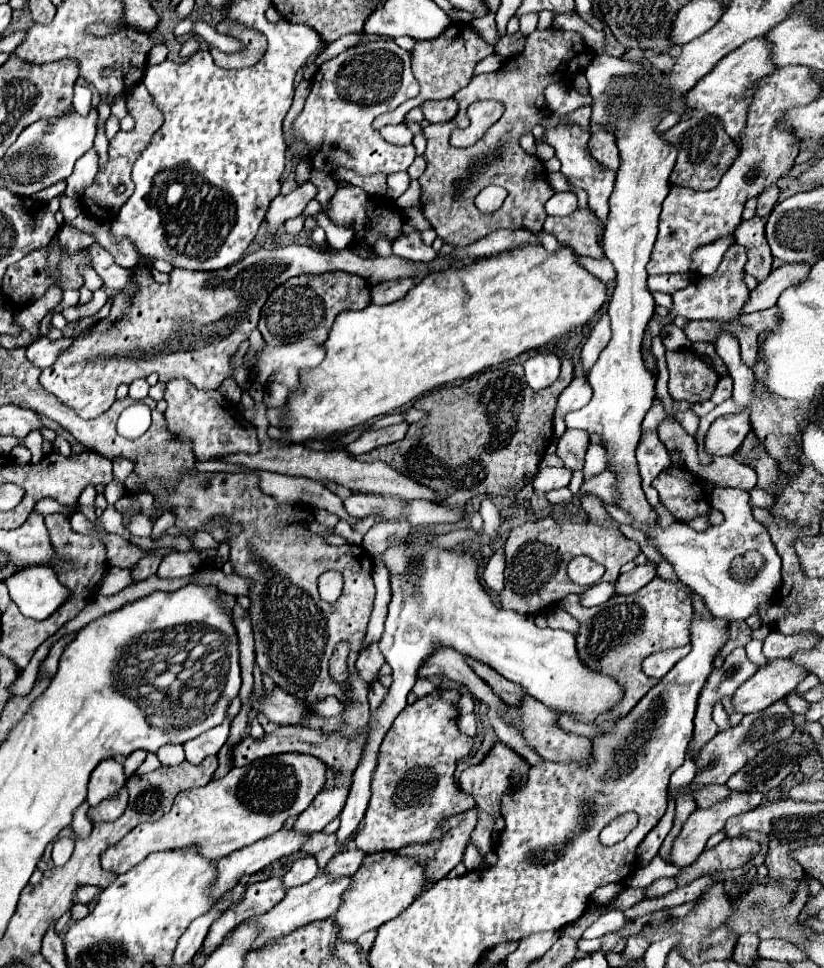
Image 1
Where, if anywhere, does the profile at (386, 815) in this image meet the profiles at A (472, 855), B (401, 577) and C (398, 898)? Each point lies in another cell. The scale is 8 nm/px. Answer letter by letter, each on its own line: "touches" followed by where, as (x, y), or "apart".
A: apart
B: touches (375, 767)
C: touches (382, 851)

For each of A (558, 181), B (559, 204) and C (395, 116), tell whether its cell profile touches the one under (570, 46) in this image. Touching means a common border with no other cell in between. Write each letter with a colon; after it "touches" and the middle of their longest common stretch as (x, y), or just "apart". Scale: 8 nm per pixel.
A: touches (549, 184)
B: touches (546, 202)
C: touches (463, 87)

